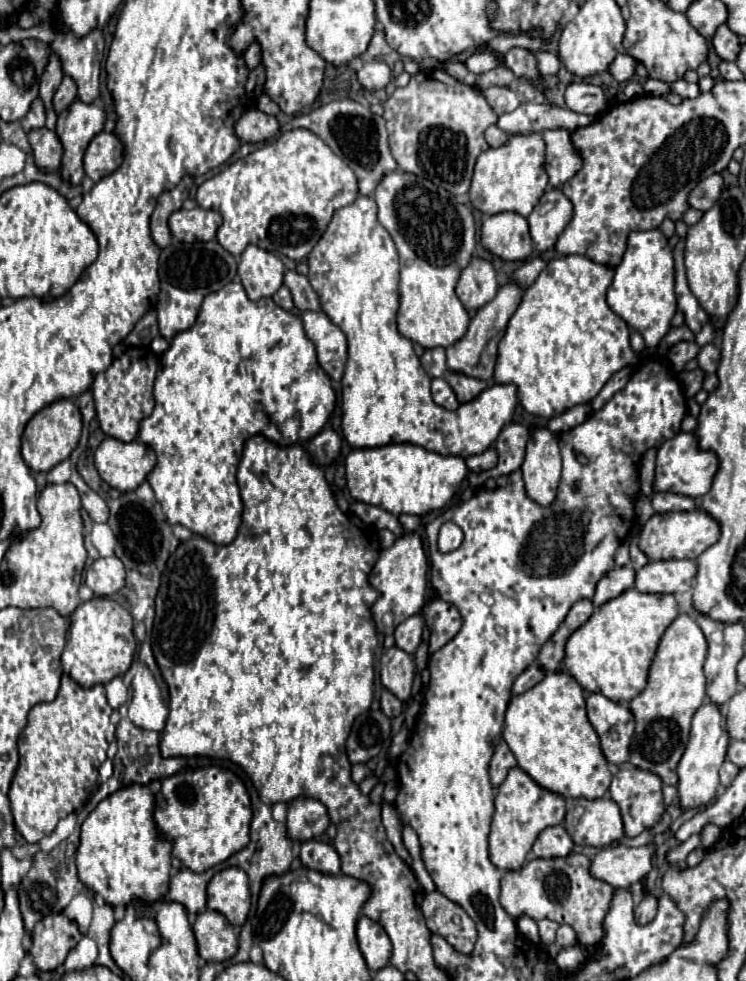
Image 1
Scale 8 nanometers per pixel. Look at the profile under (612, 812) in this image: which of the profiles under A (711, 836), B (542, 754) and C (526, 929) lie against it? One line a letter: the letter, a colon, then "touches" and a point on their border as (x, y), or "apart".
A: apart
B: touches (588, 797)
C: apart

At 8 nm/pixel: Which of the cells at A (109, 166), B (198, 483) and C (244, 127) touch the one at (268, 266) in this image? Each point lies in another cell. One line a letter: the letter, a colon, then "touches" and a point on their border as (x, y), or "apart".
A: apart
B: touches (247, 294)
C: apart

